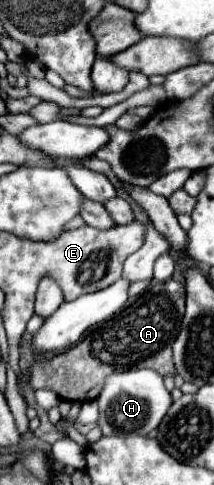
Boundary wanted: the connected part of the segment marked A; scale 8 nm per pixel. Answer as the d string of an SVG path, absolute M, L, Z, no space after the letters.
M168 279L162 283L154 283L144 295L136 299L136 303L128 305L114 319L104 325L92 329L80 343L76 343L70 351L54 355L52 359L36 361L30 367L28 383L36 389L50 389L64 401L94 401L98 397L98 389L102 389L102 381L106 375L114 371L126 369L142 369L150 367L162 375L174 371L172 361L172 343L178 337L180 321L184 317L184 297L186 289L182 283Z

